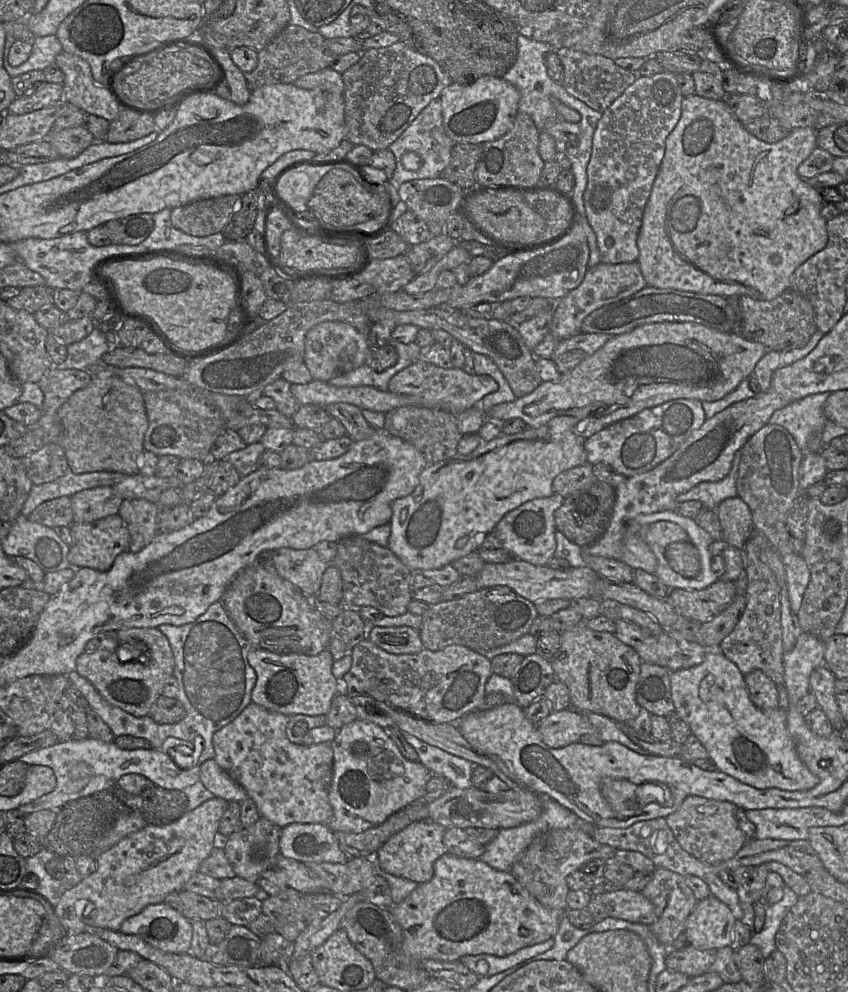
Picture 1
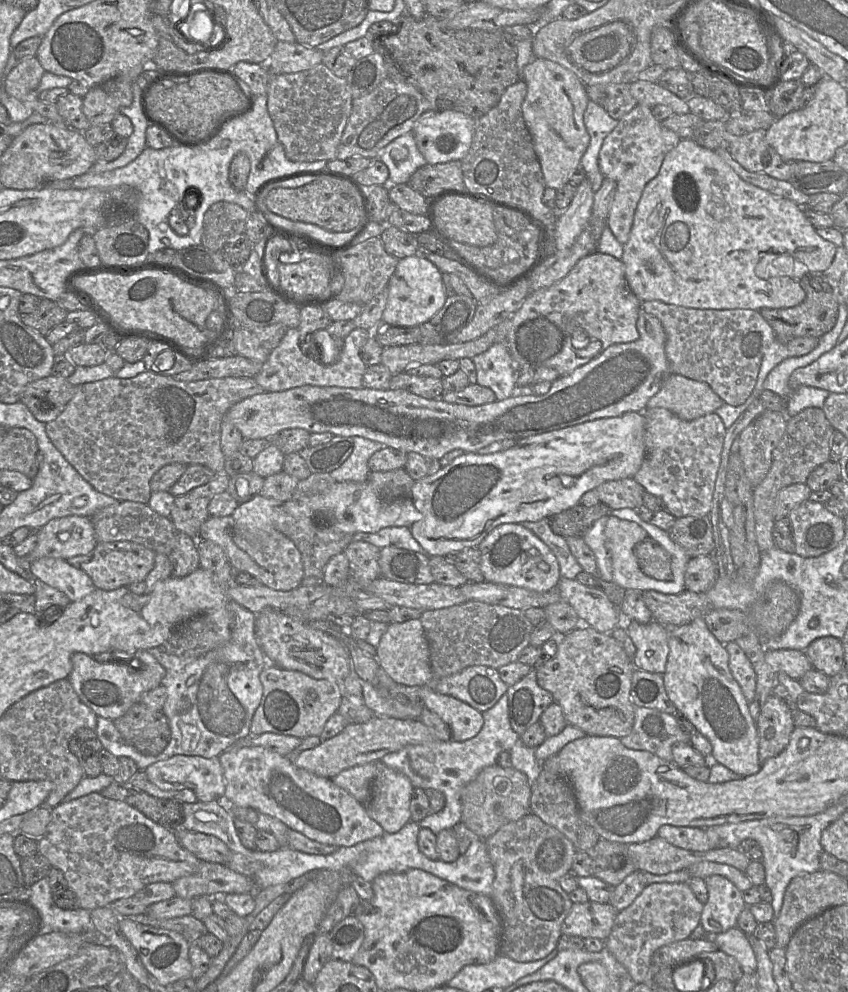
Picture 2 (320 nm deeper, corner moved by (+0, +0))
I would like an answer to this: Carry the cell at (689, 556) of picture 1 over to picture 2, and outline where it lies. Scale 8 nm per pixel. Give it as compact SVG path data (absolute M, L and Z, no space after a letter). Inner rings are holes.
M643 539L634 546L633 553L645 575L660 581L673 579L671 555L656 540Z

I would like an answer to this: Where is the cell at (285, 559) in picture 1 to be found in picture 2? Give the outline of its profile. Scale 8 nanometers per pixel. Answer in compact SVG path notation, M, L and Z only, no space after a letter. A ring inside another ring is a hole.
M231 516L208 517L201 525L198 539L210 540L221 546L235 572L249 573L266 587L273 590L289 591L302 584L304 570L301 554L292 540L276 529L249 532L247 528L239 528Z

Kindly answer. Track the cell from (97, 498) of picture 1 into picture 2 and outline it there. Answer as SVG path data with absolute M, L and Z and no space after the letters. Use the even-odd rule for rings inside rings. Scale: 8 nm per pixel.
M65 516L52 519L39 529L35 548L27 557L31 562L44 557L67 560L91 554L97 543L90 517Z

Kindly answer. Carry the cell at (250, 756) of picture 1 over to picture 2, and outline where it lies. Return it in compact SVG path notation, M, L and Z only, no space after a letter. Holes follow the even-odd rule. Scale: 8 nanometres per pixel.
M232 746L218 757L223 769L226 804L232 807L253 808L284 823L288 828L302 833L311 840L338 847L350 847L360 842L384 835L379 823L367 813L364 804L359 803L349 792L338 787L330 778L317 776L292 763L282 756L261 746Z

